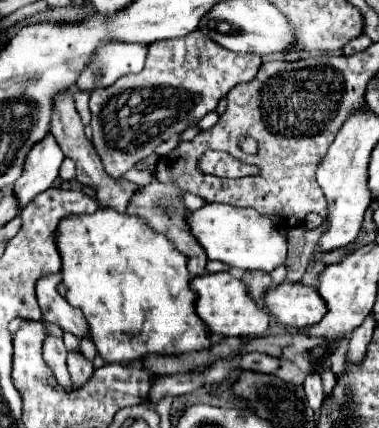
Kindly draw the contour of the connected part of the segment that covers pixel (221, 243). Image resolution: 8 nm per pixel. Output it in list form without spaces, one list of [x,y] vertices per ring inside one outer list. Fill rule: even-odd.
[[[206,203],[204,207],[190,211],[186,221],[190,233],[202,245],[208,259],[222,261],[228,267],[274,271],[278,265],[286,261],[286,233],[276,229],[268,217],[262,217],[254,209]]]

